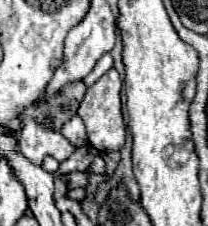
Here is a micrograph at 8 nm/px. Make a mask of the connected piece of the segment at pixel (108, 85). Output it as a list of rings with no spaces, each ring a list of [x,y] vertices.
[[[110,69],[94,85],[88,87],[88,93],[78,109],[78,115],[84,121],[86,131],[88,131],[88,141],[100,153],[120,151],[126,141],[126,127],[124,127],[124,119],[122,119],[122,111],[120,111],[120,89],[122,89],[122,79],[116,73],[116,69]]]

